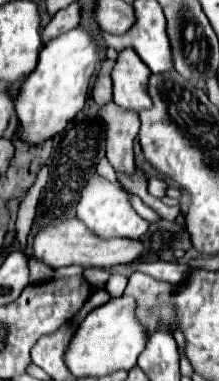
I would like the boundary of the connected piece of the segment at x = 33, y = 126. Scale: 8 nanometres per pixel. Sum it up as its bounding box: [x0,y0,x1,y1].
[16,27,100,143]

